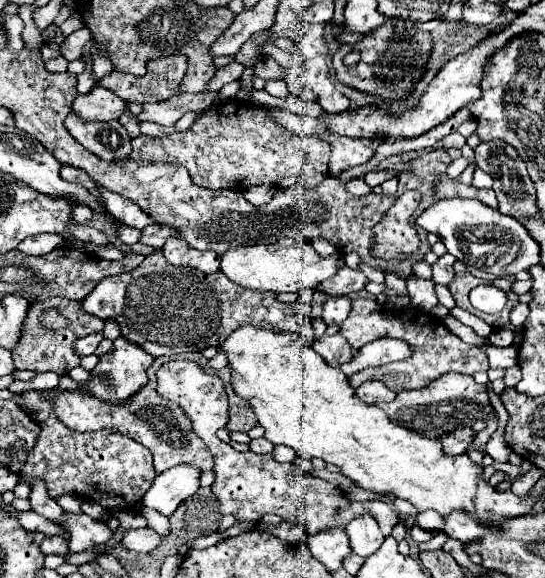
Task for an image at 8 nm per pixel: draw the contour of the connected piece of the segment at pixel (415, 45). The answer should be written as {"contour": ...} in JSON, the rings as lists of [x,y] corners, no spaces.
{"contour":[[[397,19],[397,21],[385,21],[383,25],[365,33],[363,39],[353,45],[353,49],[361,53],[361,63],[357,67],[353,69],[343,67],[341,63],[343,59],[333,59],[331,63],[341,85],[369,93],[383,101],[393,101],[407,97],[413,91],[415,83],[421,81],[433,51],[433,37],[429,31],[421,31],[411,21]]]}

